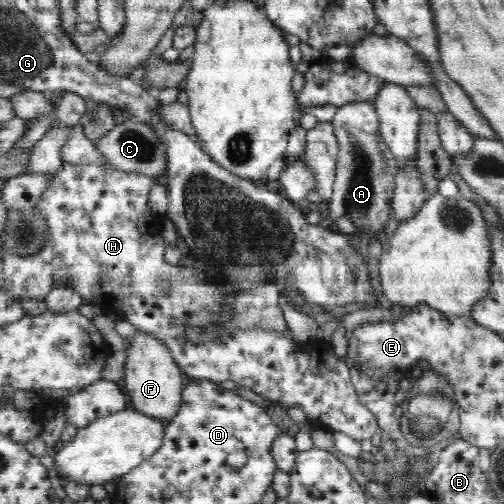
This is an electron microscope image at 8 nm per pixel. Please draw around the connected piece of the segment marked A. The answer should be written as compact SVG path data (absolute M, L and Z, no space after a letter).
M374 101L348 103L336 111L331 120L335 137L339 143L336 156L336 173L333 179L333 193L328 200L329 216L334 222L347 216L353 226L358 226L364 234L372 236L382 232L390 220L390 198L394 198L394 178L388 172L384 156L378 146L378 113Z

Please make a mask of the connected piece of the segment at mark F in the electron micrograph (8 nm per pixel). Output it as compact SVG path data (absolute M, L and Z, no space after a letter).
M136 331L129 341L121 383L124 393L130 394L129 406L134 406L136 412L146 414L148 418L160 420L160 423L170 423L182 407L183 384L187 378L173 360L170 349L156 336Z

